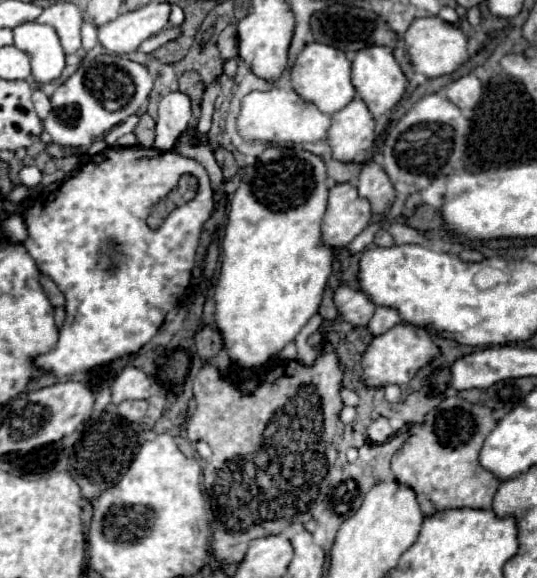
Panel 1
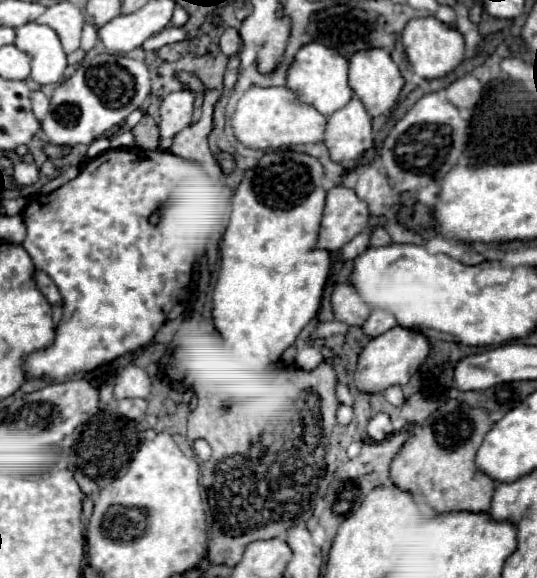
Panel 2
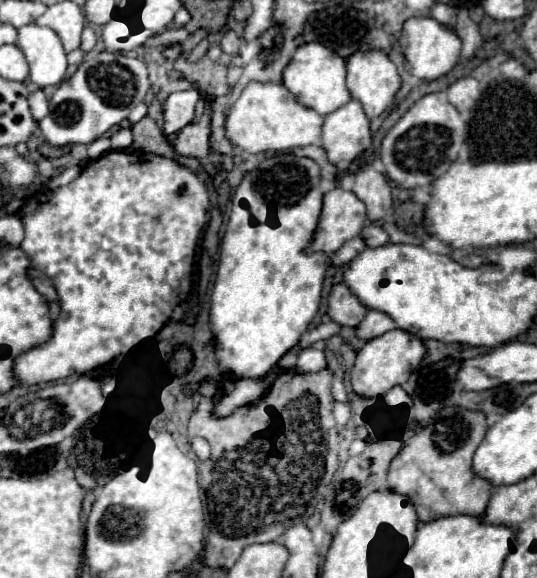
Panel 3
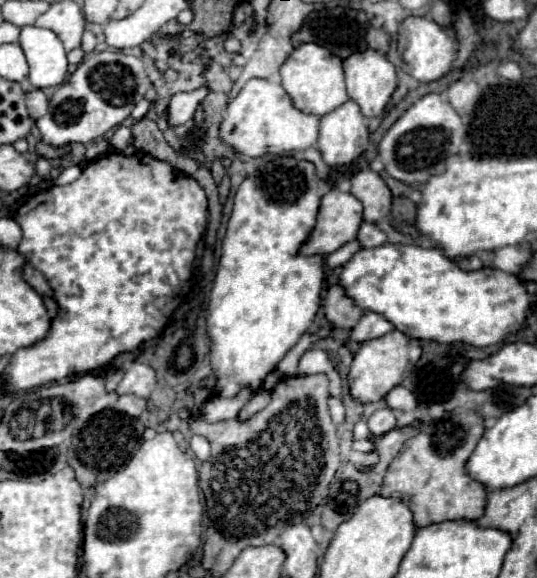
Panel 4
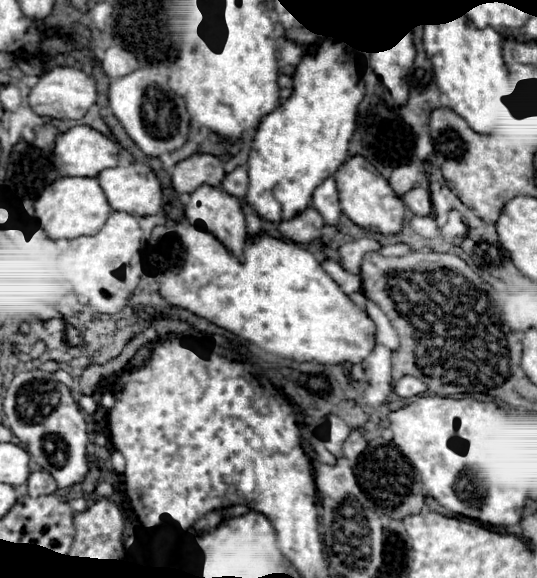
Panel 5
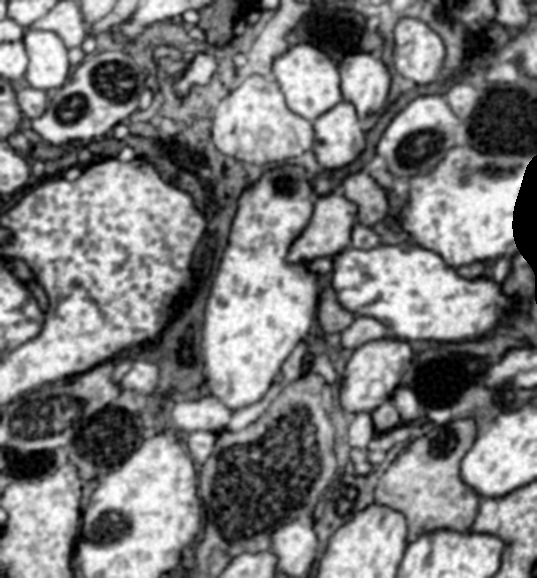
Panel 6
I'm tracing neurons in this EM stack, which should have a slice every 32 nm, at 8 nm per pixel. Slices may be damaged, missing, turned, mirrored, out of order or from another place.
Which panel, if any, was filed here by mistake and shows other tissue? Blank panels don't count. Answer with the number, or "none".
none

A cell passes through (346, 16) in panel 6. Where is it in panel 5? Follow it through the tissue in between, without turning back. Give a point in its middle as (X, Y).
(30, 169)

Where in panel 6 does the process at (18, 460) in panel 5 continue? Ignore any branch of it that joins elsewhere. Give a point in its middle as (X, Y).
(48, 62)

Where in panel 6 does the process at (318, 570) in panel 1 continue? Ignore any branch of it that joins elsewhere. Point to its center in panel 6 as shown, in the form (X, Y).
(295, 546)

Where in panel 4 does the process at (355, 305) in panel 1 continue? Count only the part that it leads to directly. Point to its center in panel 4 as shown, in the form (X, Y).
(340, 312)

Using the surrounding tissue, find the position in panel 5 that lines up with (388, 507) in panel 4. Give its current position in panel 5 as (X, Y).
(505, 214)

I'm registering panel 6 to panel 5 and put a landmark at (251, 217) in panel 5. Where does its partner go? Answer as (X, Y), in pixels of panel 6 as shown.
(336, 258)

